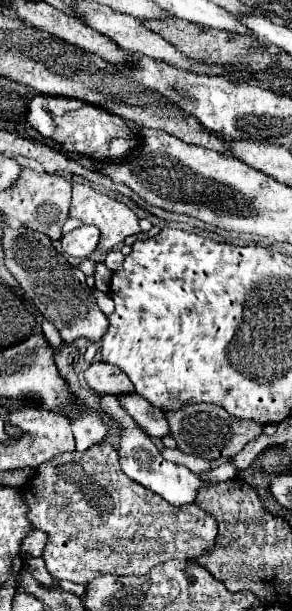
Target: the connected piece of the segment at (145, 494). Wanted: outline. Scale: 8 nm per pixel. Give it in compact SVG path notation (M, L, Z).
M96 443L92 447L88 447L88 451L80 453L80 451L72 451L72 453L64 453L64 455L58 455L54 459L48 459L46 463L38 465L36 467L36 473L28 479L26 485L22 485L22 495L24 495L24 503L28 507L28 521L32 527L48 533L48 543L44 547L44 553L42 553L42 559L46 563L46 569L48 573L62 581L62 579L68 579L72 583L80 583L80 585L88 585L94 577L98 575L146 575L154 565L158 563L164 563L168 559L194 559L198 555L202 555L204 551L208 551L216 539L216 519L212 515L208 515L206 511L202 511L196 503L190 503L190 505L184 505L184 507L174 507L174 505L168 505L160 495L152 493L150 489L142 487L140 483L132 481L130 477L126 477L120 469L120 463L118 463L118 453L112 449L112 445L108 443Z

